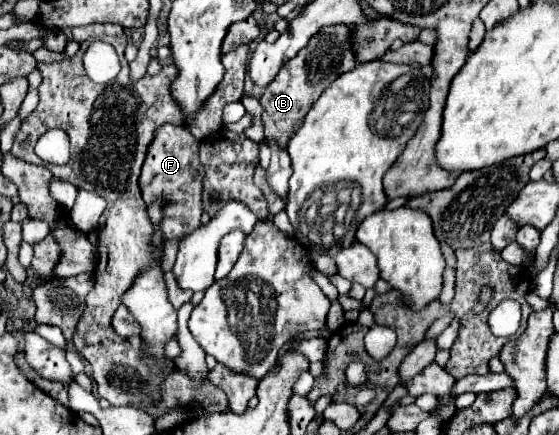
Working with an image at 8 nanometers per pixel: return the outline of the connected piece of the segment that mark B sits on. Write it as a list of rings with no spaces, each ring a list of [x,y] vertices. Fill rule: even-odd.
[[[327,26],[319,34],[315,34],[309,44],[299,50],[295,58],[283,64],[277,78],[265,88],[261,96],[263,106],[263,126],[265,126],[265,140],[275,140],[279,148],[287,148],[289,138],[297,130],[303,116],[309,112],[313,102],[321,96],[321,92],[341,74],[355,68],[355,56],[349,48],[351,26]]]

